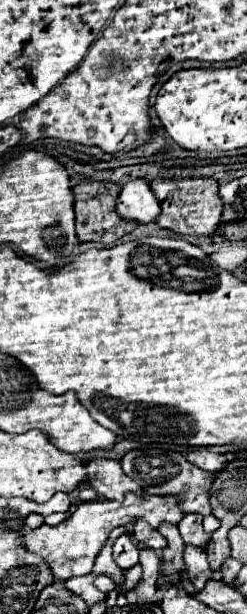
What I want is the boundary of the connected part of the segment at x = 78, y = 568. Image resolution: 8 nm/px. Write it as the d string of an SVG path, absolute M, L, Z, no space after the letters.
M134 493L126 495L126 501L88 501L80 503L76 513L72 513L68 519L64 519L60 525L40 525L38 529L28 529L22 533L22 545L30 551L40 555L56 581L68 581L78 575L88 575L92 573L92 565L96 561L96 553L104 547L104 541L108 541L108 535L114 527L126 525L134 519L146 519L154 529L162 521L178 525L184 513L178 509L178 499L176 497L158 497L158 495L144 495L138 497Z

